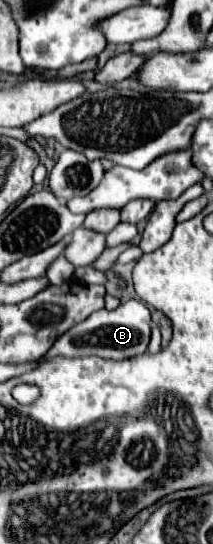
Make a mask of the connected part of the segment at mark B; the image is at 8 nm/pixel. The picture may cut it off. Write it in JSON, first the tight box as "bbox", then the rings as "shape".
{"bbox":[43,300,151,360],"shape":[[[127,300],[125,304],[119,304],[115,310],[97,310],[83,322],[69,328],[63,336],[57,338],[57,342],[49,348],[49,352],[43,358],[79,358],[79,356],[101,356],[107,360],[123,360],[137,354],[143,354],[147,350],[151,336],[151,314],[149,308],[141,300]]]}

